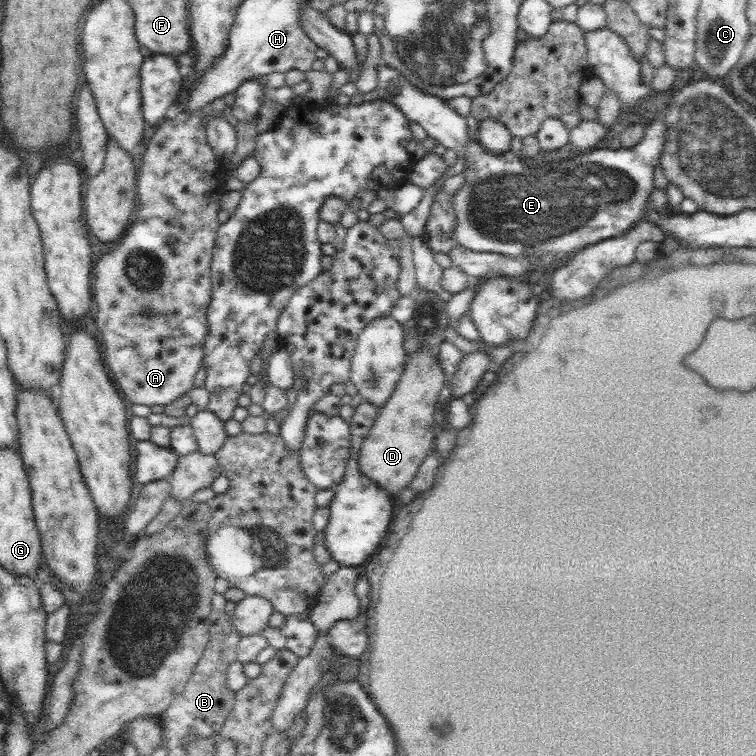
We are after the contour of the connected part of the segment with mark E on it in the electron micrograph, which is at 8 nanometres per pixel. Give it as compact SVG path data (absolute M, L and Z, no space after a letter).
M383 64L378 65L378 74L377 82L378 86L376 88L378 93L378 98L392 101L396 106L408 117L408 120L412 122L417 122L426 130L429 136L432 136L434 140L437 140L442 146L446 149L451 148L456 153L464 152L466 158L464 173L464 183L456 191L454 195L454 212L456 212L456 222L455 228L453 229L453 238L455 242L462 246L463 248L468 248L468 250L473 252L492 252L497 254L502 254L504 257L509 257L512 259L522 259L522 258L531 258L535 260L540 259L543 255L552 255L554 254L555 261L558 261L559 264L564 264L569 262L575 255L578 255L585 247L597 244L605 239L622 237L625 236L630 229L634 229L639 226L639 223L642 219L642 212L646 208L646 204L649 202L650 194L655 190L653 186L653 176L654 168L660 163L660 155L664 151L664 122L658 122L654 120L650 123L649 127L646 127L646 132L644 132L644 138L633 146L632 148L620 148L620 149L594 149L588 150L587 152L576 152L574 158L568 158L568 160L562 160L558 162L556 166L552 166L550 170L540 170L540 168L532 168L530 164L538 164L538 162L529 162L524 159L521 154L513 152L512 149L500 154L492 153L492 151L486 149L479 139L474 139L470 132L468 132L468 124L466 123L466 117L463 117L461 114L458 114L448 101L440 98L438 95L427 95L418 87L414 86L399 70L390 68L390 66L384 66Z

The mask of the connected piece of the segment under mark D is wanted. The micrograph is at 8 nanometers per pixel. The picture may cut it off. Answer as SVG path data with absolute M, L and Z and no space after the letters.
M422 348L408 356L400 380L362 441L358 459L362 474L376 482L383 492L392 495L407 488L414 480L424 457L434 448L435 439L443 430L432 416L448 378L435 360L434 353L432 348Z

